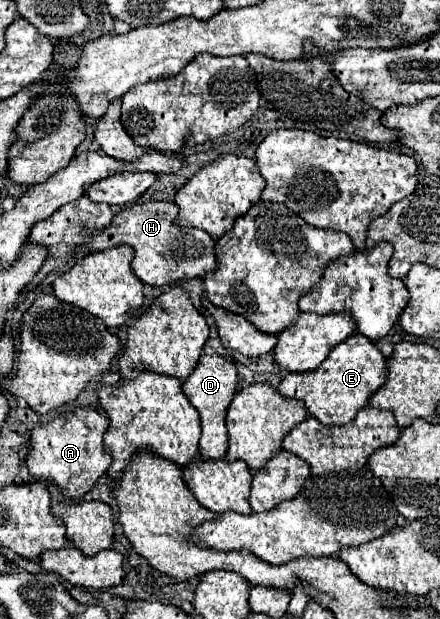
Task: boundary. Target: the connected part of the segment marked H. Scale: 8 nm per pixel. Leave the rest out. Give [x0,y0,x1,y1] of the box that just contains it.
[84,202,216,286]

